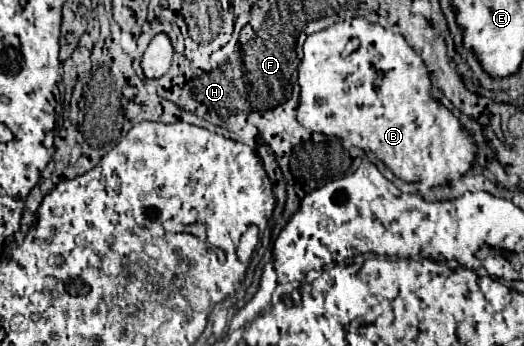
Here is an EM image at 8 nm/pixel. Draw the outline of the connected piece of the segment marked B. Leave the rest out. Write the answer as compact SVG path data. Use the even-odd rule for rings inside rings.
M350 18L308 36L298 66L298 84L302 88L298 122L302 126L374 152L404 182L418 180L424 186L438 186L472 168L476 156L472 136L430 96L428 70L414 48L380 24ZM350 40L358 40L358 48L346 54Z

